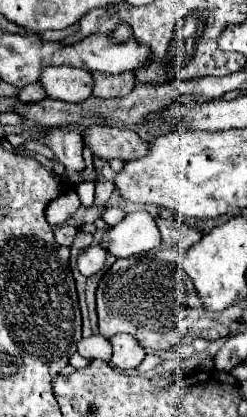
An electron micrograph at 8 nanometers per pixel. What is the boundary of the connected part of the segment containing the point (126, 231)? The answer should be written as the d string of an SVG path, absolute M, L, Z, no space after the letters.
M138 210L124 216L124 220L108 228L102 236L102 246L116 258L130 258L160 246L160 232L154 216Z

